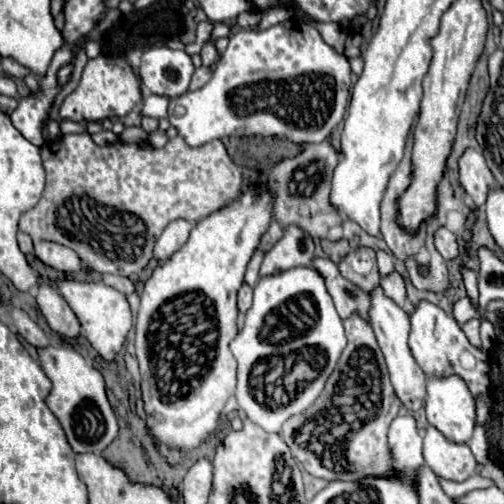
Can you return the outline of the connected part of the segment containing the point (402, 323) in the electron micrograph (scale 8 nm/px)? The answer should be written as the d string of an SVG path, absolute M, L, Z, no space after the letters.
M375 286L371 292L371 308L369 308L369 324L375 332L375 338L381 346L381 352L387 360L387 368L391 374L393 388L397 392L397 398L403 402L407 410L419 410L425 400L425 384L427 384L427 374L417 366L415 358L411 356L411 350L407 346L407 336L409 336L409 314L399 308L389 296L385 296L381 286Z

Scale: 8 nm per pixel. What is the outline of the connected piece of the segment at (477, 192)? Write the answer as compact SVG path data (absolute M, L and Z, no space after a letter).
M467 148L459 158L459 182L465 192L473 198L475 206L483 206L489 190L495 184L491 170L487 168L485 156L473 148Z

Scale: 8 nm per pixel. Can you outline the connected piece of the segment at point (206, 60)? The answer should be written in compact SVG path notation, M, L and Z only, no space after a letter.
M207 42L204 44L200 56L202 59L202 64L207 67L210 67L219 58L218 51L212 42Z

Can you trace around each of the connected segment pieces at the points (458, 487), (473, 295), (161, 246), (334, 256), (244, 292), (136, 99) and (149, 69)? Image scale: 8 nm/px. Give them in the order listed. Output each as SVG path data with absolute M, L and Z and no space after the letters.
M469 478L462 483L457 483L445 479L440 479L439 482L444 492L451 498L462 496L471 490L488 488L489 486L494 485L490 479L486 478L481 478L480 480Z
M461 266L461 276L463 276L463 284L467 288L467 296L473 302L477 302L477 296L479 296L479 292L477 292L477 274L469 266Z
M173 220L163 230L163 234L157 238L155 258L157 260L167 260L173 252L177 252L187 242L191 228L193 228L193 224L187 222L187 220Z
M321 240L321 246L323 246L323 252L325 252L325 254L335 262L335 264L339 264L339 262L347 256L347 252L351 250L347 240L337 240L337 242Z
M243 282L243 286L239 288L239 296L237 296L239 310L241 312L247 312L251 308L251 300L253 300L253 288L247 282Z
M99 56L87 62L79 86L63 100L59 108L59 116L63 120L73 120L73 122L97 122L97 120L105 120L111 116L121 118L129 114L139 102L141 102L139 78L131 70L131 66L125 62L125 58Z
M161 46L143 54L139 78L151 94L175 98L187 92L193 70L193 62L185 50Z

